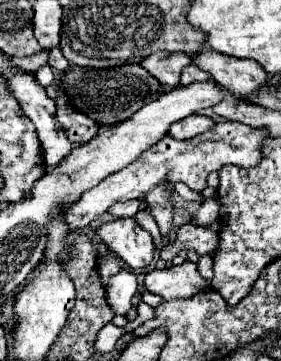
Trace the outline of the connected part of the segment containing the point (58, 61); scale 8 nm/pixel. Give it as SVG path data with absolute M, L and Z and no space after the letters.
M58 46L50 50L50 66L54 72L64 72L64 68L70 68L70 62L64 60L64 54L60 52Z

